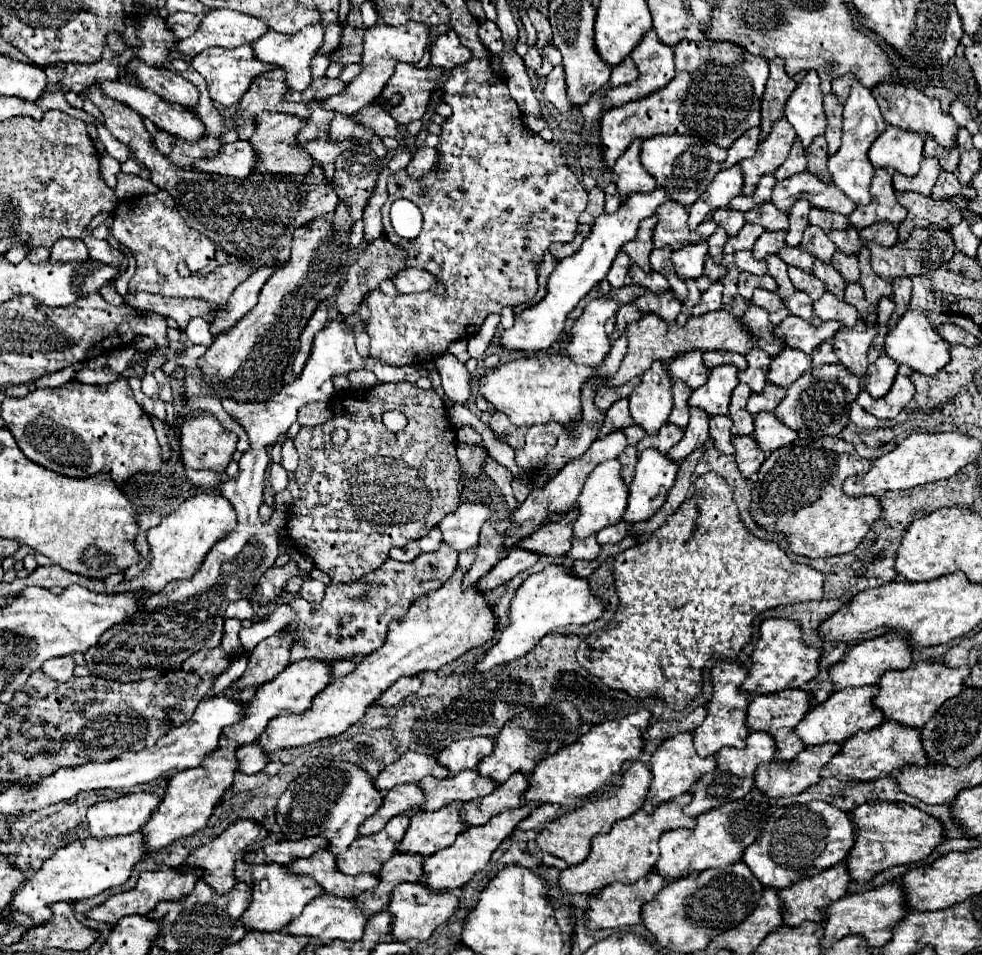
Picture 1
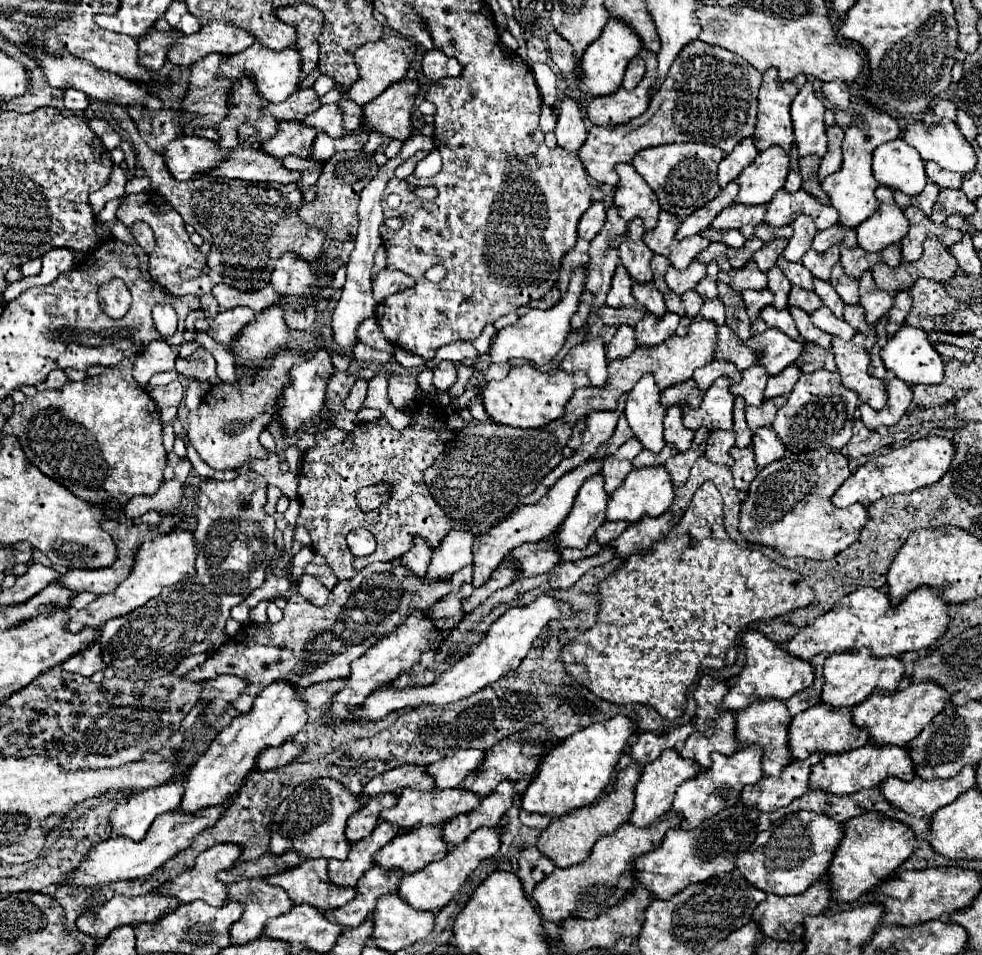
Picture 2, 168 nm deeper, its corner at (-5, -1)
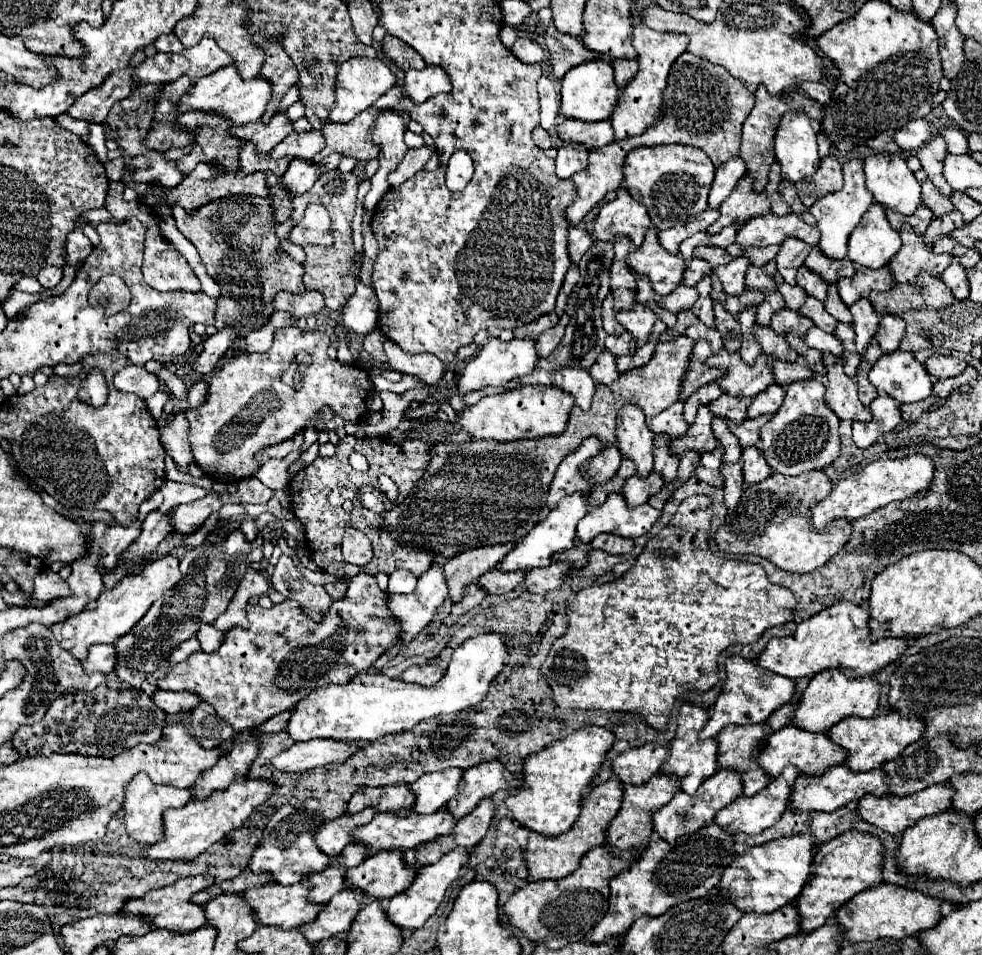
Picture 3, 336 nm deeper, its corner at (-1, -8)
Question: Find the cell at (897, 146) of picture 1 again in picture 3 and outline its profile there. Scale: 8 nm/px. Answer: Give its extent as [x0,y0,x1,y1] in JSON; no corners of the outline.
[863,155,921,215]

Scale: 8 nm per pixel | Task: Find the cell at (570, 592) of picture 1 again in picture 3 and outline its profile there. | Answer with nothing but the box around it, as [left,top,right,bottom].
[287,633,509,743]

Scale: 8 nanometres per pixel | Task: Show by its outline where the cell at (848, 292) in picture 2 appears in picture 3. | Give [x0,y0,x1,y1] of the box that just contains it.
[825,285,851,323]

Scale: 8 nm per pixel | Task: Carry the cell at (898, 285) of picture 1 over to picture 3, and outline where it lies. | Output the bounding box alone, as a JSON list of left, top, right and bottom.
[875,317,905,355]

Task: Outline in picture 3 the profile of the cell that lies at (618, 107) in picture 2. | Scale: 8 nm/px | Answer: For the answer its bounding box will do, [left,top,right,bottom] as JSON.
[555,121,613,151]

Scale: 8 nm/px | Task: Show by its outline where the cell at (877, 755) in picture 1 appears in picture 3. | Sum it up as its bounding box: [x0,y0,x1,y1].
[789,765,889,813]

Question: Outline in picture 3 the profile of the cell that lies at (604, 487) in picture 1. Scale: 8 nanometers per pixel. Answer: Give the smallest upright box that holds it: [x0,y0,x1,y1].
[497,493,591,571]

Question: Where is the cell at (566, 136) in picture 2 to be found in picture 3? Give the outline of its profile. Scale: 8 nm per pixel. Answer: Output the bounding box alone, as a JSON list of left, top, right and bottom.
[555,145,587,179]

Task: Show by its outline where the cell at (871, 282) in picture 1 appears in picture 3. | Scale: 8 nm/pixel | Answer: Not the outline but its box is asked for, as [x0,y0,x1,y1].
[849,299,879,355]

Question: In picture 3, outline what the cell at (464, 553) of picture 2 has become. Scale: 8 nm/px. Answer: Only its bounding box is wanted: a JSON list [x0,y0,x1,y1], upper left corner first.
[387,567,447,645]

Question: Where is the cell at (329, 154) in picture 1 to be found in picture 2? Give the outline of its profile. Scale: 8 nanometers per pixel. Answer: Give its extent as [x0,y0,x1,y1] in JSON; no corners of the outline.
[283,156,325,202]

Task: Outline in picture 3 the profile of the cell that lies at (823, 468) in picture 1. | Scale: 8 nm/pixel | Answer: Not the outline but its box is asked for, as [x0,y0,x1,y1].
[713,471,851,573]

